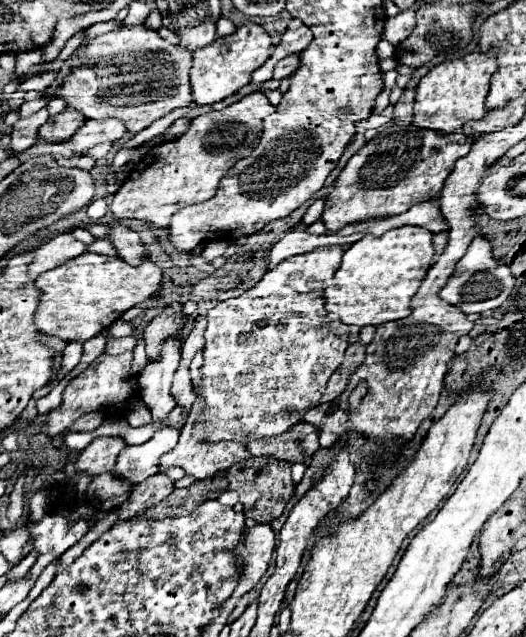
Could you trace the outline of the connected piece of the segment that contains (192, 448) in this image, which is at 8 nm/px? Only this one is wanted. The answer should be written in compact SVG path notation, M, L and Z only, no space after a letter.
M196 401L192 411L190 411L190 417L188 417L188 423L184 425L184 429L180 431L180 441L178 445L166 453L162 457L162 463L160 463L160 469L168 469L168 467L182 467L188 475L192 475L194 479L206 479L206 477L212 477L220 471L228 471L234 463L238 461L246 461L250 459L252 455L246 451L244 445L240 443L216 443L216 445L202 445L198 443L198 439L194 439L194 433L192 433L192 425L194 425L194 419L198 417L198 413L202 411L202 401Z

